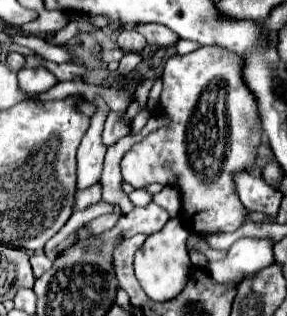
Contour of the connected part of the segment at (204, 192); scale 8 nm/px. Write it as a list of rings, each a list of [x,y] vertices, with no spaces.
[[[203,46],[185,56],[171,56],[163,68],[163,92],[159,98],[159,108],[155,108],[155,114],[167,118],[169,124],[133,144],[133,148],[121,160],[123,180],[127,180],[133,188],[143,188],[153,182],[179,188],[181,222],[185,222],[185,226],[199,236],[233,232],[247,220],[249,214],[237,196],[233,176],[237,172],[249,172],[251,166],[255,166],[257,146],[263,140],[263,130],[257,98],[245,84],[241,64],[239,54],[219,46]]]

